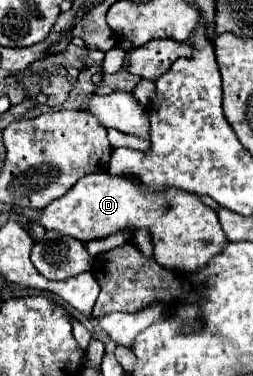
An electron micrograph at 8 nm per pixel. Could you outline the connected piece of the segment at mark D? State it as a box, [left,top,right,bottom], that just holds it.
[16,172,228,272]

